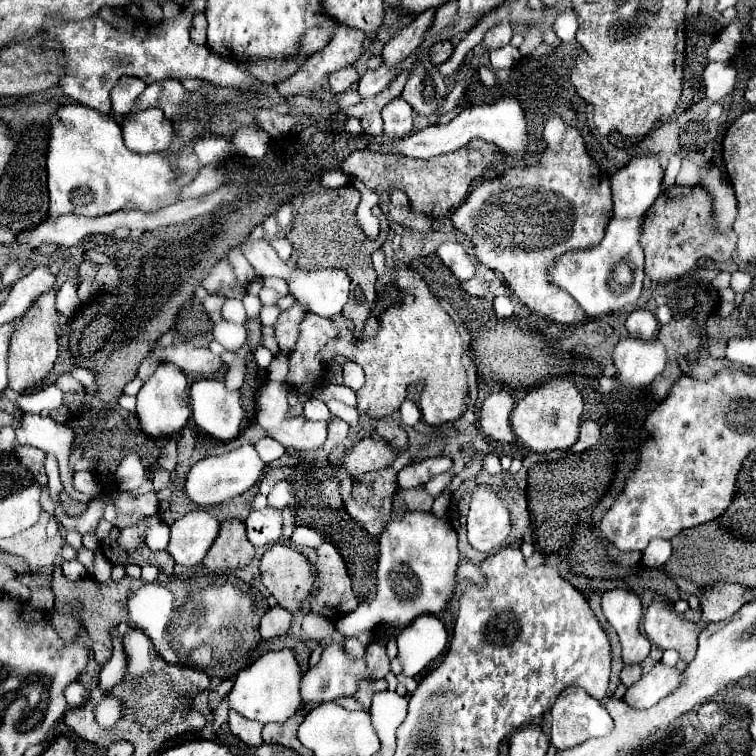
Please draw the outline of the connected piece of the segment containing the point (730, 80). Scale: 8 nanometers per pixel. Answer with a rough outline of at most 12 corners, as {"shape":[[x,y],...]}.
{"shape":[[710,61],[704,69],[704,91],[720,101],[734,91],[736,69]]}

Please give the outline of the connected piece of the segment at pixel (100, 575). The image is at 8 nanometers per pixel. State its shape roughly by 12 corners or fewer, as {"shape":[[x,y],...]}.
{"shape":[[94,553],[94,579],[108,581],[112,563]]}

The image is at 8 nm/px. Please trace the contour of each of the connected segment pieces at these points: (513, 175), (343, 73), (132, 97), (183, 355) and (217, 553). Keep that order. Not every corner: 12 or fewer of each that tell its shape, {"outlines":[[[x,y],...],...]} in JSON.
{"outlines":[[[580,131],[478,181],[450,215],[534,315],[586,313],[550,287],[604,239],[609,177]],[[354,67],[328,77],[332,93],[348,91],[358,81]],[[122,77],[110,91],[112,113],[128,113],[144,81]],[[192,343],[156,347],[186,375],[210,377],[224,363],[208,347]],[[226,519],[204,557],[208,571],[226,573],[254,559],[242,521]]]}

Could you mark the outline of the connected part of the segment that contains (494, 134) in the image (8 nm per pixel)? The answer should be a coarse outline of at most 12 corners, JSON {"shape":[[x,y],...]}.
{"shape":[[514,97],[466,107],[380,143],[380,153],[432,159],[476,137],[508,155],[526,151],[526,119]]}

